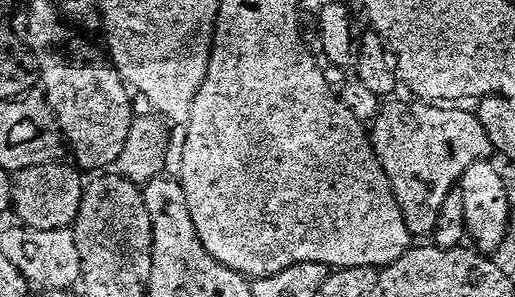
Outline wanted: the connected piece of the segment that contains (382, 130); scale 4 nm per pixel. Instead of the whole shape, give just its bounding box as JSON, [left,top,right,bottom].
[369,101,493,237]

